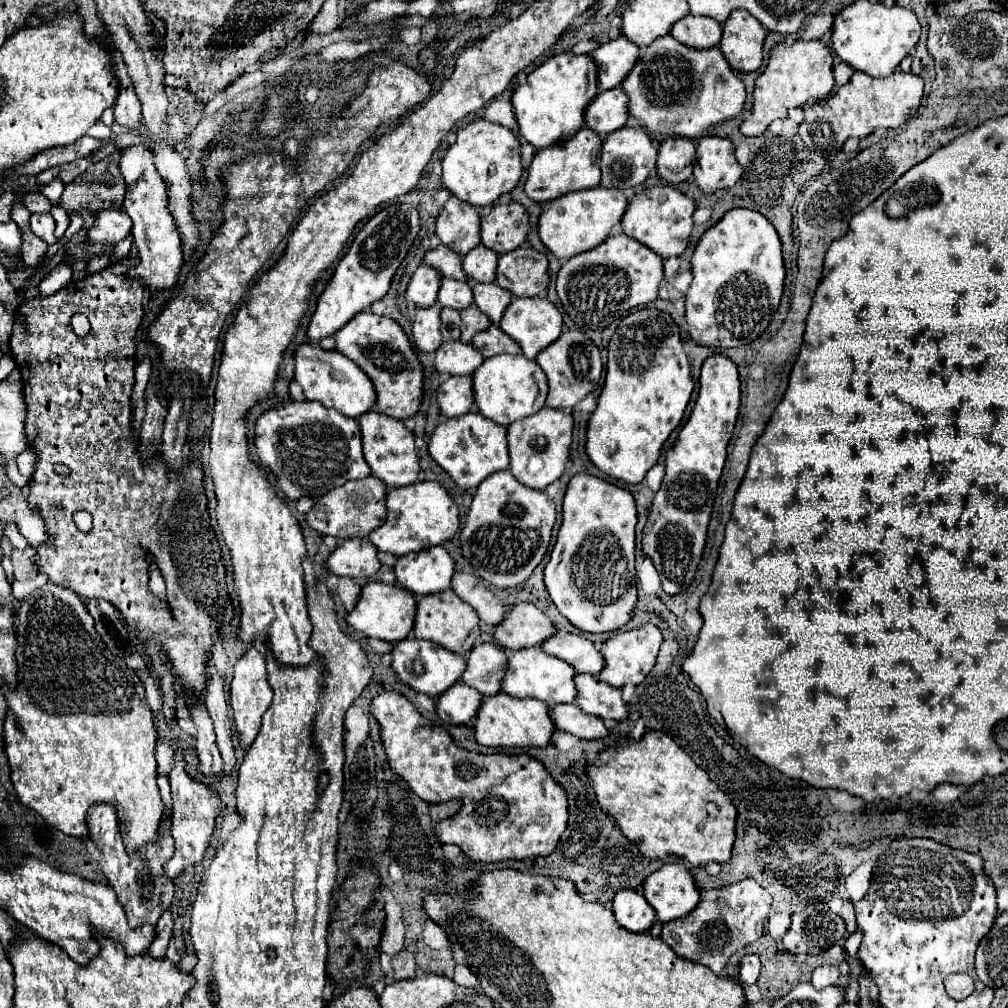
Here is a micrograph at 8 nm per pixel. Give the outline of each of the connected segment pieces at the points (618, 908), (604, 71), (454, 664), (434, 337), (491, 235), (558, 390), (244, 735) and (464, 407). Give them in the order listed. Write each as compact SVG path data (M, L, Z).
M619 890L613 898L617 922L631 932L647 932L655 922L655 910L637 890Z
M615 38L611 42L601 44L595 52L591 52L599 66L599 90L617 88L623 78L631 72L631 66L639 60L639 46L635 46L629 38Z
M405 638L405 640L397 642L395 648L393 648L393 668L395 668L397 676L401 678L401 682L409 684L417 692L423 692L423 694L429 694L429 696L437 698L439 694L443 694L455 682L461 680L463 670L467 668L467 662L465 662L463 656L453 654L449 650L443 650L435 642Z
M429 306L429 308L417 308L415 320L413 320L413 338L415 346L429 354L435 352L443 338L441 338L441 306Z
M519 202L495 204L493 210L481 218L481 244L497 254L511 252L527 240L529 212Z
M581 330L563 332L559 336L559 342L553 342L551 346L547 346L547 350L543 350L543 354L539 354L539 358L535 358L535 362L543 368L543 372L547 374L547 380L549 380L547 406L561 408L561 410L571 410L589 392L593 392L597 388L597 382L603 372L599 348Z
M251 646L243 654L243 658L235 664L233 682L231 682L231 708L233 708L233 716L235 716L235 726L237 726L239 734L241 734L239 738L241 738L243 750L247 750L251 746L251 742L255 740L255 736L259 734L261 716L271 706L271 698L273 698L273 690L271 690L271 686L267 682L265 656L255 646Z
M451 376L439 388L437 398L441 414L447 418L455 418L469 412L475 402L475 392L471 390L471 376Z

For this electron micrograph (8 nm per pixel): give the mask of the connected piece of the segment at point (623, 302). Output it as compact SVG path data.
M617 234L617 236L609 236L597 248L569 258L559 270L557 294L559 294L559 300L565 308L565 312L571 316L571 320L577 326L581 326L583 330L603 330L609 324L619 322L633 308L639 308L639 306L645 306L645 304L657 300L661 280L663 280L663 258L657 256L647 246L643 246L641 242L629 238L627 234Z

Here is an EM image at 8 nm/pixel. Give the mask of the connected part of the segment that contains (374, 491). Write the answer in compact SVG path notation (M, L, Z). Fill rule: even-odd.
M367 476L365 480L351 480L345 486L339 486L327 492L307 514L309 526L319 532L321 536L335 536L335 538L365 538L371 530L383 524L387 516L385 508L387 484L377 480L375 476Z

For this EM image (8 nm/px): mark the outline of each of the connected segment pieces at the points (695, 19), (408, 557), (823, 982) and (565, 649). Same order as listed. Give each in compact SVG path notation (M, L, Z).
M685 16L675 22L671 30L673 38L685 46L693 46L695 50L707 50L719 44L723 30L719 32L719 22L711 22L707 16Z
M443 546L405 554L395 564L397 582L405 586L405 590L411 590L415 596L427 596L447 590L451 586L453 574L455 560Z
M819 966L819 968L813 970L811 984L813 984L817 990L823 990L823 988L835 984L837 978L839 978L839 970L837 970L837 966Z
M579 634L551 636L547 642L543 642L541 648L551 656L569 662L577 672L599 674L605 666L603 654L595 648L595 644Z

